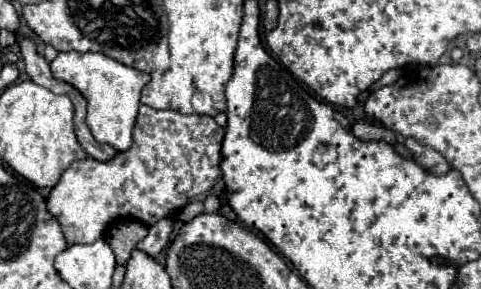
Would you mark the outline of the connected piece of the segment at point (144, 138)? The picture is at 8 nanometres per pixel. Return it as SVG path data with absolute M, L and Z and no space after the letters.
M149 105L139 107L139 117L133 129L133 145L131 149L117 153L109 161L97 161L93 157L73 161L69 169L63 173L59 183L51 189L47 197L49 213L57 217L63 227L63 235L69 245L75 243L93 243L101 239L111 223L123 219L135 219L143 225L155 225L159 219L169 215L171 211L179 211L185 207L191 197L207 193L221 175L221 143L225 137L225 129L215 123L209 115L183 115L177 111L157 111Z

